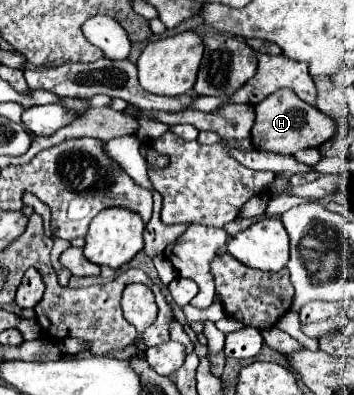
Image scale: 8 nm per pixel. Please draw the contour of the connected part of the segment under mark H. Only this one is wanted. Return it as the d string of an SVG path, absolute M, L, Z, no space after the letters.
M283 88L279 92L273 92L263 102L255 106L257 118L255 126L251 130L251 142L259 150L275 152L275 154L295 154L301 148L321 146L335 134L335 122L315 106L299 100L295 92Z

